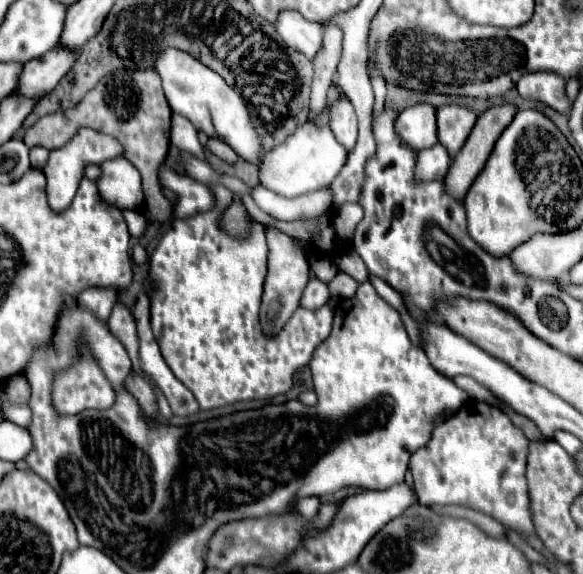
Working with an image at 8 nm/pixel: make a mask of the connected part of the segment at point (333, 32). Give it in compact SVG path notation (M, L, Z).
M328 24L324 30L324 48L314 60L312 102L310 102L312 120L326 108L326 90L332 84L332 76L336 74L340 54L342 54L342 30L336 24Z

